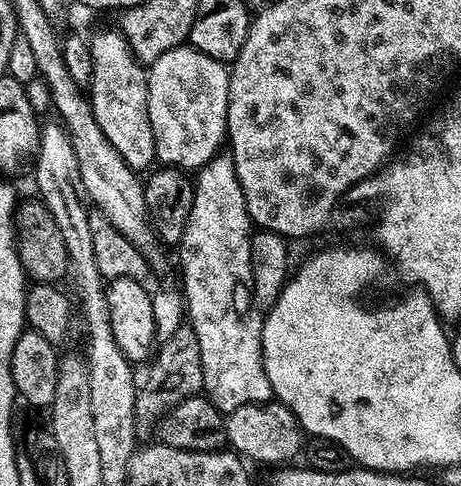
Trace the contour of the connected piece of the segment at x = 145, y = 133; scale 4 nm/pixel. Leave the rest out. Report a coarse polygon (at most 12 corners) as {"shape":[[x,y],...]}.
{"shape":[[119,29],[91,35],[98,128],[131,170],[156,162],[148,76]]}

